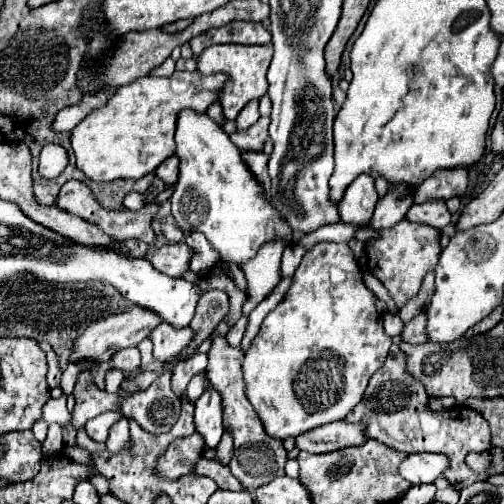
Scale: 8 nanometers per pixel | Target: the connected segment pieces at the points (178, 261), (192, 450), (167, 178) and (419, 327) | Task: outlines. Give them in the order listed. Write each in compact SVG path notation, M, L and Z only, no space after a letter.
M176 242L176 244L162 246L156 252L148 252L146 260L150 260L150 264L162 274L182 276L186 270L190 270L192 256L194 252L190 246L186 246L186 242Z
M198 432L188 438L178 438L160 458L158 472L166 478L180 478L184 474L190 474L194 472L196 462L202 458L202 450L206 450L206 444L202 442L202 436Z
M178 156L166 158L166 162L162 162L162 166L156 168L156 176L158 176L166 186L172 186L172 184L178 180Z
M418 314L416 318L412 318L402 330L402 338L410 344L424 344L426 342L426 314Z

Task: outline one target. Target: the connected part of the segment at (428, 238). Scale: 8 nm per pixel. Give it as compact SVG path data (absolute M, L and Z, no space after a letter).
M408 218L398 222L392 228L376 230L378 236L368 240L364 250L368 256L368 270L388 288L392 300L402 308L410 298L420 292L424 276L436 268L440 258L440 230L434 230L426 224L414 224Z

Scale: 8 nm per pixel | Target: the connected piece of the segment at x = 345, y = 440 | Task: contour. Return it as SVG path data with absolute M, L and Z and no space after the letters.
M338 420L296 436L296 448L310 454L324 454L346 446L358 446L364 440L366 436L364 436L362 424L350 424L350 422Z

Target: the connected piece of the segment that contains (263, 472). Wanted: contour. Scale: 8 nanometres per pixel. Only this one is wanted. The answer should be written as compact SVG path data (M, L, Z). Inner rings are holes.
M216 336L212 342L212 348L208 352L208 380L212 386L222 394L224 404L224 428L230 430L234 438L234 458L230 460L230 472L242 482L242 486L250 492L254 492L258 486L268 484L270 480L284 476L286 466L286 448L282 446L282 440L270 438L262 426L262 420L258 418L256 410L250 406L246 398L246 386L242 380L242 358L244 352L240 348L232 348L226 344L224 336Z

